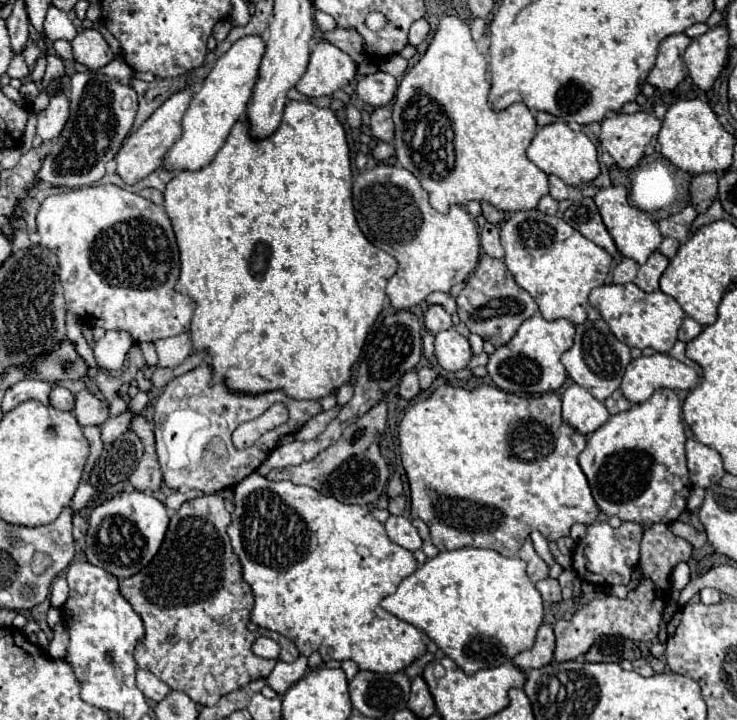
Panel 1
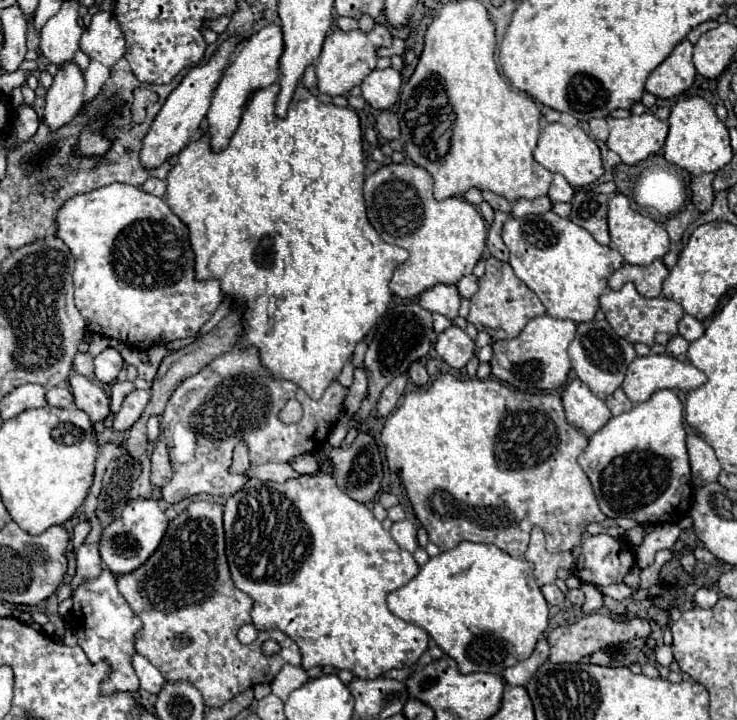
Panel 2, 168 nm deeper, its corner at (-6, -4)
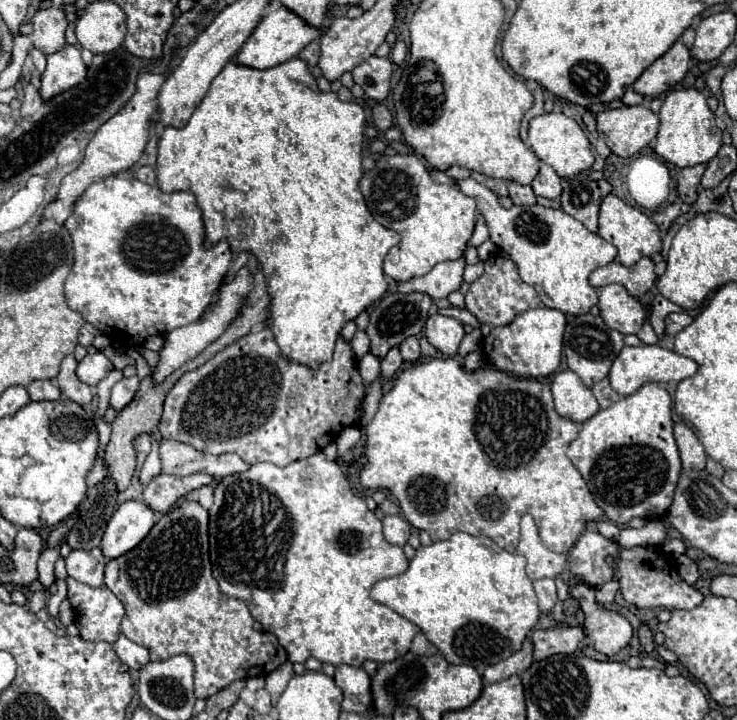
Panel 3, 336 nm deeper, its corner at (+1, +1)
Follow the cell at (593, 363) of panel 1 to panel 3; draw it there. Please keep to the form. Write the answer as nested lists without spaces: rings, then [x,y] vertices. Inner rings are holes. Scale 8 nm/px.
[[[585,313],[567,323],[565,337],[563,337],[567,367],[581,377],[585,387],[593,387],[597,381],[601,381],[609,375],[609,367],[613,365],[613,359],[621,353],[623,347],[625,347],[623,335],[619,331],[609,329],[601,317]]]

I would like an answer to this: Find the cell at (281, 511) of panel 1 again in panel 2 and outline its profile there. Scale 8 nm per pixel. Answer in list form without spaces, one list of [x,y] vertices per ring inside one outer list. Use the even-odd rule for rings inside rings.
[[[316,452],[316,460],[318,460],[318,470],[312,474],[302,474],[298,478],[290,478],[284,484],[262,482],[258,478],[250,478],[236,494],[232,494],[226,500],[226,504],[224,504],[224,532],[226,532],[226,558],[228,558],[232,580],[234,580],[238,590],[246,592],[254,600],[252,620],[254,620],[254,626],[258,630],[264,630],[264,628],[282,630],[288,638],[292,638],[298,644],[298,648],[302,652],[302,668],[304,670],[308,670],[312,666],[334,666],[334,668],[350,670],[358,678],[372,680],[372,678],[382,676],[382,672],[386,672],[386,670],[408,668],[426,652],[430,638],[420,626],[410,626],[402,618],[394,616],[386,606],[386,594],[394,592],[396,588],[400,588],[408,580],[412,580],[412,576],[416,576],[416,572],[418,572],[418,564],[414,562],[410,552],[404,552],[402,548],[398,548],[398,544],[392,540],[392,536],[382,528],[382,524],[374,518],[374,514],[364,504],[352,500],[344,490],[338,488],[336,476],[334,476],[336,470],[332,466],[330,456],[326,452]],[[386,552],[398,552],[400,560],[398,562],[386,562],[382,558]]]

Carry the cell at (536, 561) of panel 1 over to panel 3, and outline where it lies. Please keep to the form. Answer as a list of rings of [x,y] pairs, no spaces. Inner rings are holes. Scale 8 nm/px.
[[[529,513],[521,519],[521,541],[517,553],[527,559],[527,577],[533,581],[541,577],[557,577],[565,569],[565,555],[553,553],[541,543],[535,521]]]

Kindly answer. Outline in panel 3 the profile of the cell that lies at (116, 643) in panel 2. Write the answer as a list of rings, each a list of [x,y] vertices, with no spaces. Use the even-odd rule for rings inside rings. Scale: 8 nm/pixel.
[[[67,579],[69,587],[69,601],[75,609],[75,625],[79,629],[79,637],[85,641],[105,641],[113,645],[121,633],[121,619],[125,617],[125,607],[123,603],[105,587],[89,587],[85,583],[79,583],[75,579]]]

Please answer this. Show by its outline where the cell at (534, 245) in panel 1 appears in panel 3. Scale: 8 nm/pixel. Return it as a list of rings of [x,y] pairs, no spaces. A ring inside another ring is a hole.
[[[471,177],[459,181],[459,187],[465,195],[475,199],[479,213],[485,217],[491,241],[509,253],[517,263],[521,279],[537,291],[545,307],[563,311],[565,315],[583,315],[597,305],[599,295],[589,283],[589,275],[617,257],[617,249],[611,243],[601,239],[597,233],[587,231],[583,223],[561,209],[547,209],[541,205],[513,205],[511,209],[503,209],[499,199]]]

